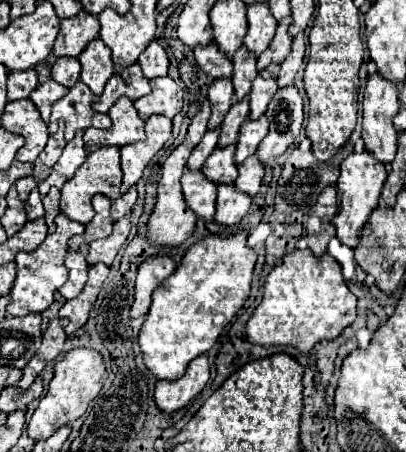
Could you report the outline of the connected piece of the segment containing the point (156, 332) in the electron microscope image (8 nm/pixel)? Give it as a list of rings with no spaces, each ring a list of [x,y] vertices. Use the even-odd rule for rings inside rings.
[[[236,230],[232,236],[206,236],[204,240],[192,244],[188,252],[184,254],[180,266],[174,270],[172,276],[168,276],[152,294],[152,306],[146,314],[146,322],[140,330],[138,344],[144,354],[144,364],[150,368],[150,372],[156,378],[176,380],[186,372],[186,366],[196,356],[204,354],[214,346],[218,336],[222,334],[222,328],[240,312],[240,308],[250,298],[250,284],[252,274],[256,266],[258,254],[246,244],[248,230]]]

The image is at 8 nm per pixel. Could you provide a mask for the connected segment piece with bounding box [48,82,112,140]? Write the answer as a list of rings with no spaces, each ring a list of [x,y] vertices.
[[[76,82],[76,86],[70,88],[70,92],[52,106],[48,130],[56,132],[58,120],[64,120],[66,140],[72,140],[76,130],[110,128],[112,122],[110,122],[108,114],[94,112],[92,104],[94,104],[94,94],[90,92],[90,88],[84,82]]]

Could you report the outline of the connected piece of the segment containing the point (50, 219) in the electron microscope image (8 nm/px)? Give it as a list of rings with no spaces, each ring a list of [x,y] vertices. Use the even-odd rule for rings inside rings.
[[[52,188],[46,196],[42,196],[44,208],[46,208],[46,224],[48,224],[48,234],[54,232],[54,218],[60,214],[60,190]]]

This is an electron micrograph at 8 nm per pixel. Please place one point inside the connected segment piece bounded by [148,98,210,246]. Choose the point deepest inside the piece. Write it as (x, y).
(171, 223)

